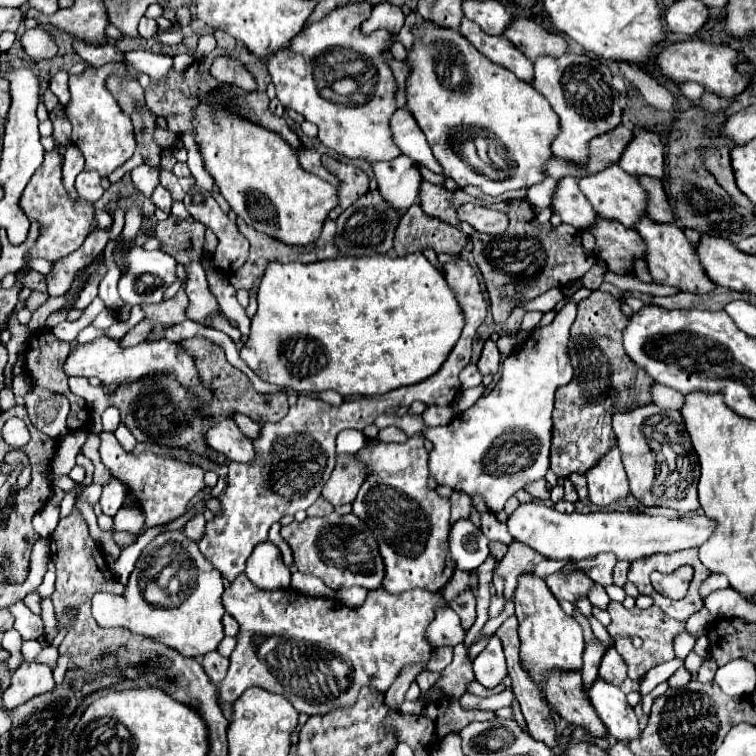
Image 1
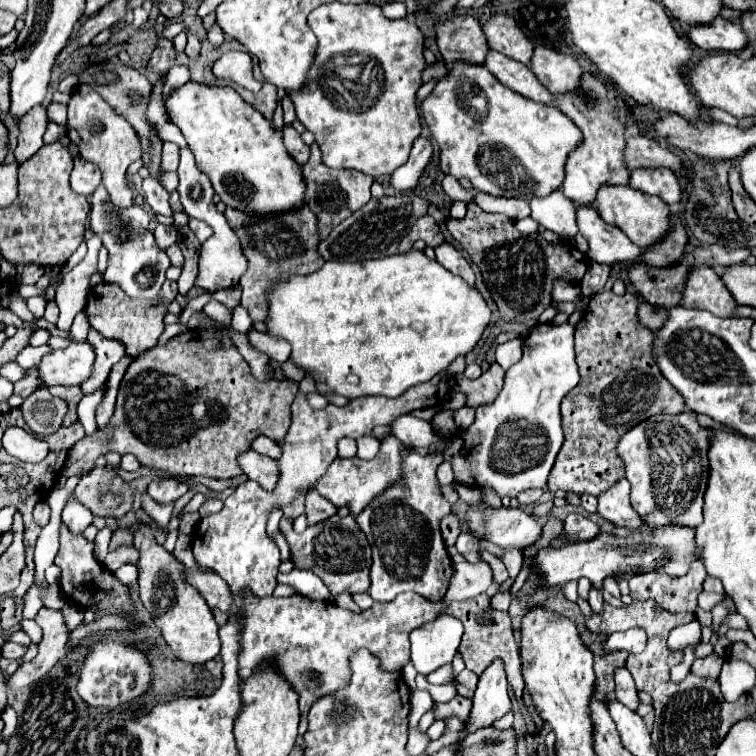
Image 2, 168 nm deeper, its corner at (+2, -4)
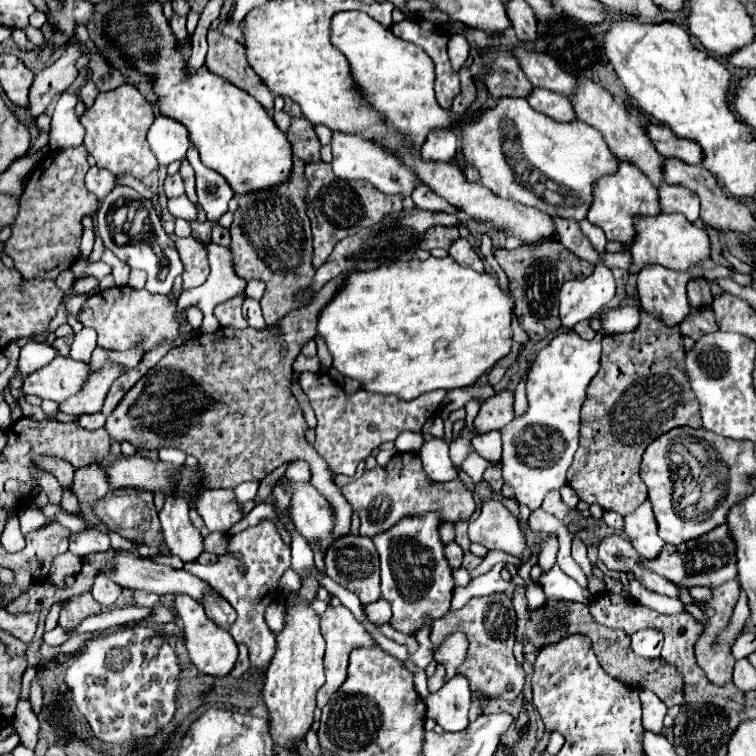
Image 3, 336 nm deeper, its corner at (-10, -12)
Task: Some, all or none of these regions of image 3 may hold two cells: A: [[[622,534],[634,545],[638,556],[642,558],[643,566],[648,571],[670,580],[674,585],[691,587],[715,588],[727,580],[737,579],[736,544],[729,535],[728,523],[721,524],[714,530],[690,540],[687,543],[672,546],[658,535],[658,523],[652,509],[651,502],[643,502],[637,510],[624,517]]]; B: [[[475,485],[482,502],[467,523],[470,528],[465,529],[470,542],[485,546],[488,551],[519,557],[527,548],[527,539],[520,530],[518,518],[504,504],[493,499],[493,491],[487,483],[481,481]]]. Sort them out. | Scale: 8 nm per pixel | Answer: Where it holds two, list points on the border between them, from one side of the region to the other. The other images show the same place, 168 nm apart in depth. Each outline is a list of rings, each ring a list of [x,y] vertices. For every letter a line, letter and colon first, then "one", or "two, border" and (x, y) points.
A: two, border (666, 543), (659, 554), (653, 559), (642, 559)
B: one

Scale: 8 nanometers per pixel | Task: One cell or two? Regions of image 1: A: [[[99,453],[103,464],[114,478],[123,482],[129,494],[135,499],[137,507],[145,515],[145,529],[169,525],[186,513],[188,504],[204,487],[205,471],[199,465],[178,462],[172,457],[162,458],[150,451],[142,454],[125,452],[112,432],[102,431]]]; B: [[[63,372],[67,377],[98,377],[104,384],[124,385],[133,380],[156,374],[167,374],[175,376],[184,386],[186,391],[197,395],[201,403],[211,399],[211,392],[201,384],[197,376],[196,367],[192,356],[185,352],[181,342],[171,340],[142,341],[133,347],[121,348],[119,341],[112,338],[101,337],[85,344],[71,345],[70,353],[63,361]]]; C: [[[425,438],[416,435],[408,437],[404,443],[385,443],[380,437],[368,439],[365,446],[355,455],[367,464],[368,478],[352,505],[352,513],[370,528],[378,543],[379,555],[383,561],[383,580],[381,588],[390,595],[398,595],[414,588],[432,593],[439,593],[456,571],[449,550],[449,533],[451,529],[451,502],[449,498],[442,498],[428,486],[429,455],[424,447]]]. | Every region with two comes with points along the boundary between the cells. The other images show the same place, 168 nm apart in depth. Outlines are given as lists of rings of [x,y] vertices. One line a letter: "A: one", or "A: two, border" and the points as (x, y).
A: one
B: one
C: one

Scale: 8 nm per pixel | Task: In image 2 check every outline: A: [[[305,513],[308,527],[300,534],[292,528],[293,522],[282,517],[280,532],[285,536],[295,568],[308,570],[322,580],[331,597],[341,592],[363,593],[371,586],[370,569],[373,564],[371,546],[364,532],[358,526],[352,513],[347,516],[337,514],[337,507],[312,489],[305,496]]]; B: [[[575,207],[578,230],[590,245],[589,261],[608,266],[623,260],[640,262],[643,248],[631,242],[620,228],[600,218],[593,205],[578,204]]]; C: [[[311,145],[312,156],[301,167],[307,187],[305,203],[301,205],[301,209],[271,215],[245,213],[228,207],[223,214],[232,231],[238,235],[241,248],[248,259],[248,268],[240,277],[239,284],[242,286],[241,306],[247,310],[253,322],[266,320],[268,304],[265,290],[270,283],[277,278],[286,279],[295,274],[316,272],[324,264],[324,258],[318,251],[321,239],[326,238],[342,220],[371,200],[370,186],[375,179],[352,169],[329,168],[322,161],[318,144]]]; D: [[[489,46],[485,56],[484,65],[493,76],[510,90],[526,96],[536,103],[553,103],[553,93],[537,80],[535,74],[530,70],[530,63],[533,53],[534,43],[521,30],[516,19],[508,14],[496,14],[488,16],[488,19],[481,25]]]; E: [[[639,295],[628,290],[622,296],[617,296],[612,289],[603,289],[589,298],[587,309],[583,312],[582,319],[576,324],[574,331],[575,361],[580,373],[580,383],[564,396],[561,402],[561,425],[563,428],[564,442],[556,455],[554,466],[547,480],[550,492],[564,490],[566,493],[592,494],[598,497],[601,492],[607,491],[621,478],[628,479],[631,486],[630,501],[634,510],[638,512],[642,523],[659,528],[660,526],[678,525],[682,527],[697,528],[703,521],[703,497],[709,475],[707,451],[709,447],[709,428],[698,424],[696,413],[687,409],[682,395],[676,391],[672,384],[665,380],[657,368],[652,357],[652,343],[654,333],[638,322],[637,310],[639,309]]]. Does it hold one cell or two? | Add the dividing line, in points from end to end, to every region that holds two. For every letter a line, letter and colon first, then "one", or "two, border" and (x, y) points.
A: two, border (336, 513), (318, 523), (308, 525)
B: one
C: two, border (306, 203), (317, 220), (318, 233), (321, 238)
D: two, border (489, 49), (495, 49), (528, 65)
E: two, border (686, 410), (650, 415), (635, 423), (617, 440), (616, 451), (623, 461), (625, 476)

